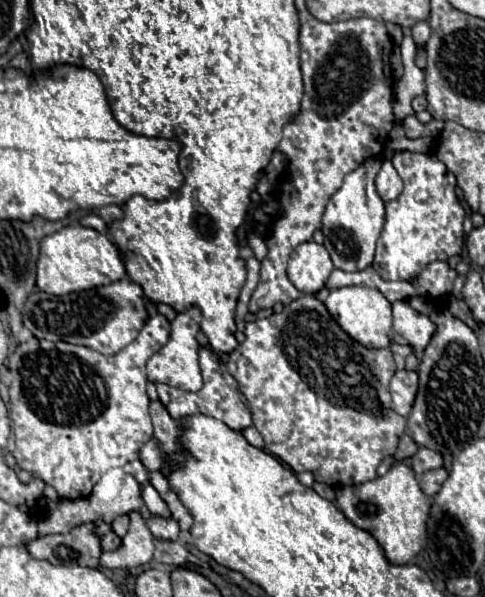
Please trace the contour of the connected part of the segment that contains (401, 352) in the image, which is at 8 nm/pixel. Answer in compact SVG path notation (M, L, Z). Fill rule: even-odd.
M392 343L390 349L392 349L392 353L394 353L394 361L396 361L398 369L404 369L404 359L412 353L412 349L410 349L410 347L402 347L402 345L398 345L398 343Z

